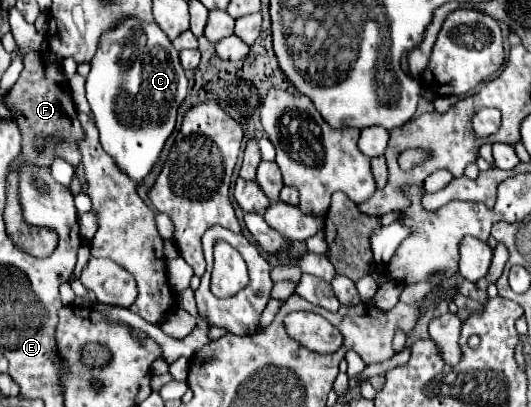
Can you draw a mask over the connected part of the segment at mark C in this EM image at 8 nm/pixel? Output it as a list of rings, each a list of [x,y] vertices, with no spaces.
[[[124,17],[116,23],[114,29],[102,33],[98,51],[90,65],[92,69],[86,77],[86,97],[100,129],[100,143],[104,151],[116,159],[118,167],[122,167],[122,171],[126,171],[126,175],[138,183],[150,173],[164,147],[164,141],[174,131],[176,109],[188,91],[188,81],[180,65],[178,51],[154,21],[146,23],[138,17]]]

